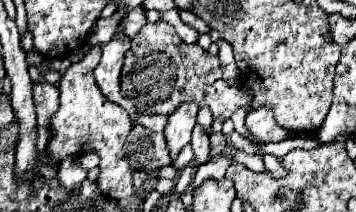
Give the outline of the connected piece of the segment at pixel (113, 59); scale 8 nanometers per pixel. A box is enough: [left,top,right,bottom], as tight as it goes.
[94,24,130,104]

